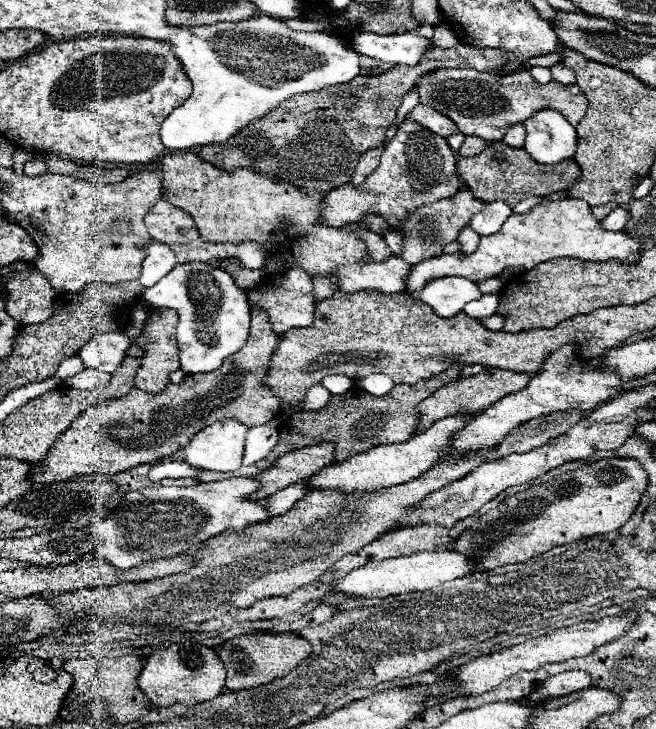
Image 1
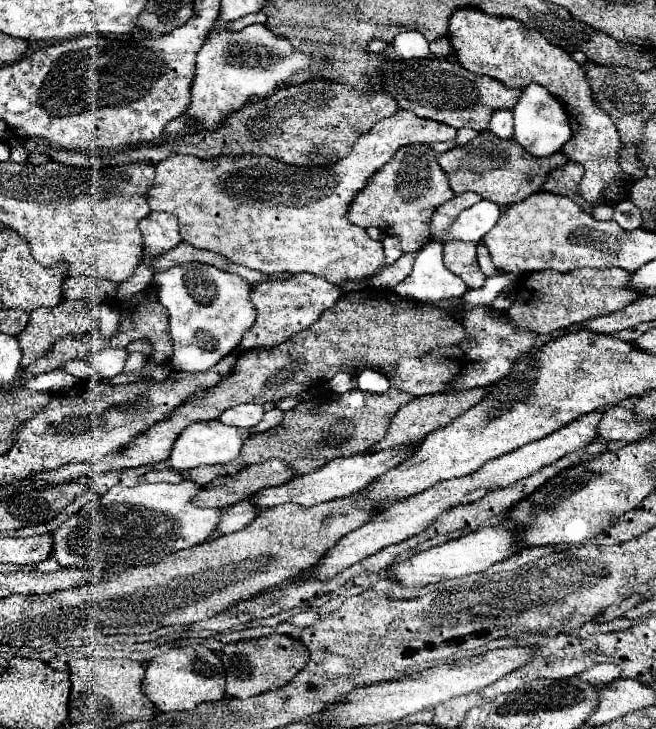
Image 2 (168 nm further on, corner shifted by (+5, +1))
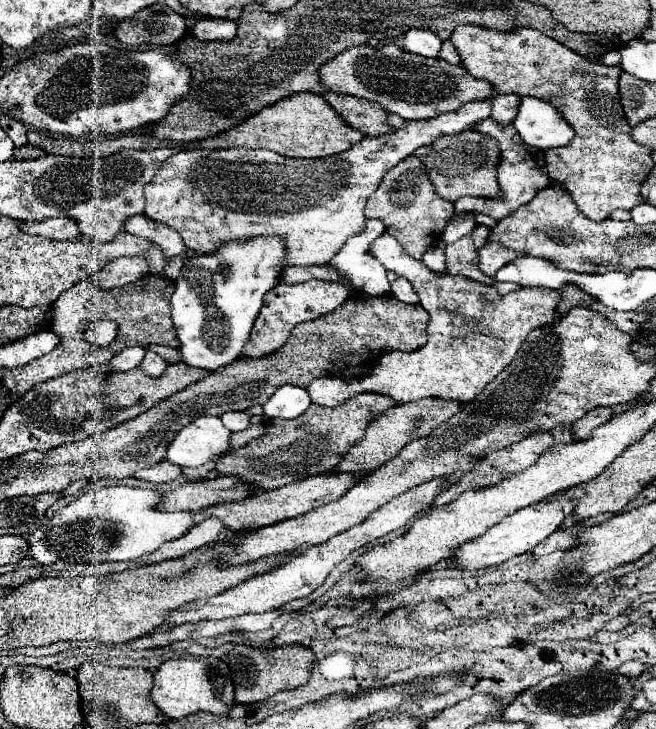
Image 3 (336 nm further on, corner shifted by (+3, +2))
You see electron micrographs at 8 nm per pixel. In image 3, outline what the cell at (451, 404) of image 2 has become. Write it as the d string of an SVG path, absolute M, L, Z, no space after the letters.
M425 398L425 400L417 400L411 404L399 404L393 406L389 410L385 410L379 418L375 418L363 438L341 458L341 462L331 470L333 472L345 472L345 474L369 474L373 470L377 470L383 462L391 460L407 442L413 442L415 438L425 438L427 434L431 434L431 430L439 424L443 424L445 420L449 420L453 414L459 412L459 402L447 402L447 400L439 400L439 398Z

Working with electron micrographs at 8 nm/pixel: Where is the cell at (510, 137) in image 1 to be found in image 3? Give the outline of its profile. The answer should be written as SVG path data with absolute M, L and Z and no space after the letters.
M517 94L495 96L495 98L493 98L493 112L491 112L491 118L495 118L495 122L499 122L499 124L503 124L503 126L511 124L513 118L517 116L519 100L521 100L521 96L517 96Z

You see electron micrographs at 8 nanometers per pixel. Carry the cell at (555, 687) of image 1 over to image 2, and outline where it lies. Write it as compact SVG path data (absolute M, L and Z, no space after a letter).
M593 665L585 669L583 673L579 673L577 677L585 679L587 683L593 683L595 687L603 687L619 677L619 667L617 665Z

